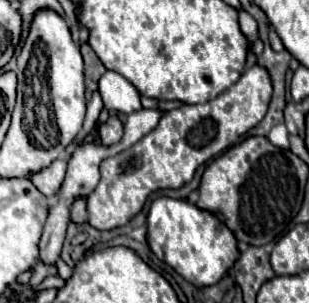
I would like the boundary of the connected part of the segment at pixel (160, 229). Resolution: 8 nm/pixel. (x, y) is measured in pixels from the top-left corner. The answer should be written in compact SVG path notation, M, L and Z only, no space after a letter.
M157 197L147 215L147 243L153 253L171 265L183 279L195 287L215 285L235 263L239 249L231 229L213 213L199 209L187 199Z

